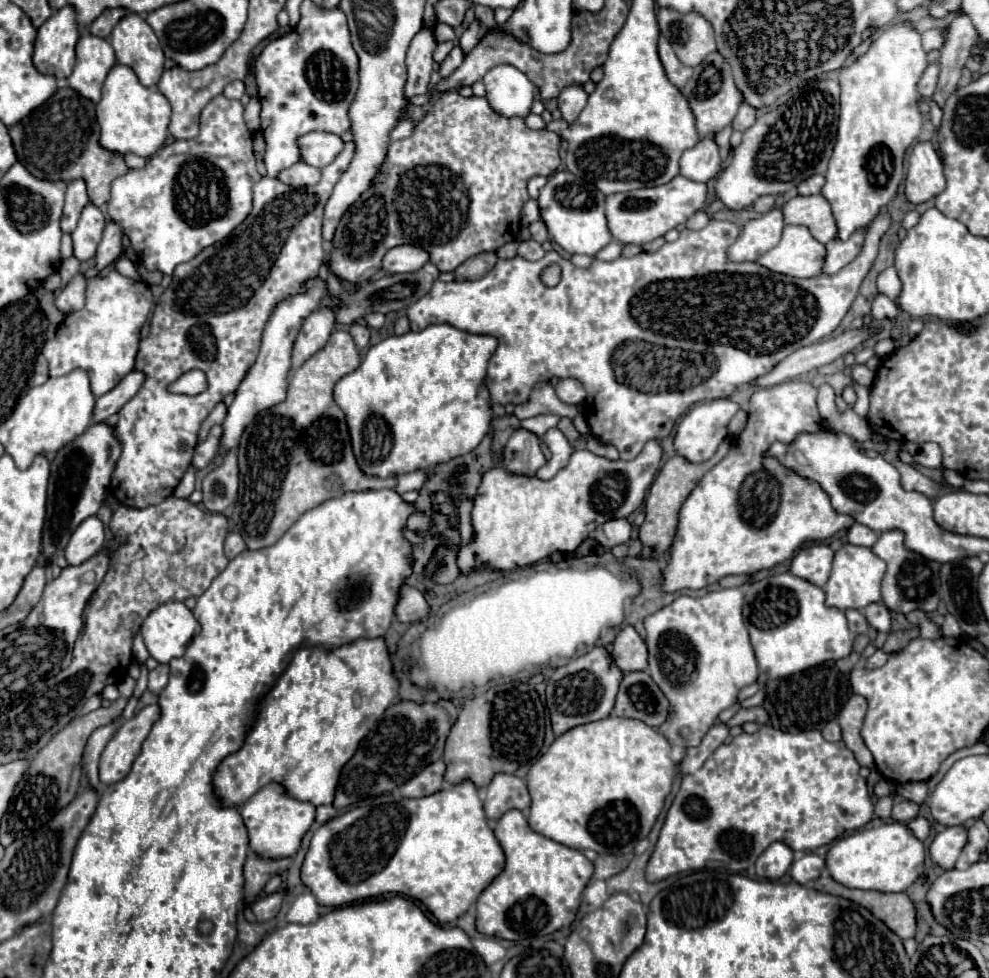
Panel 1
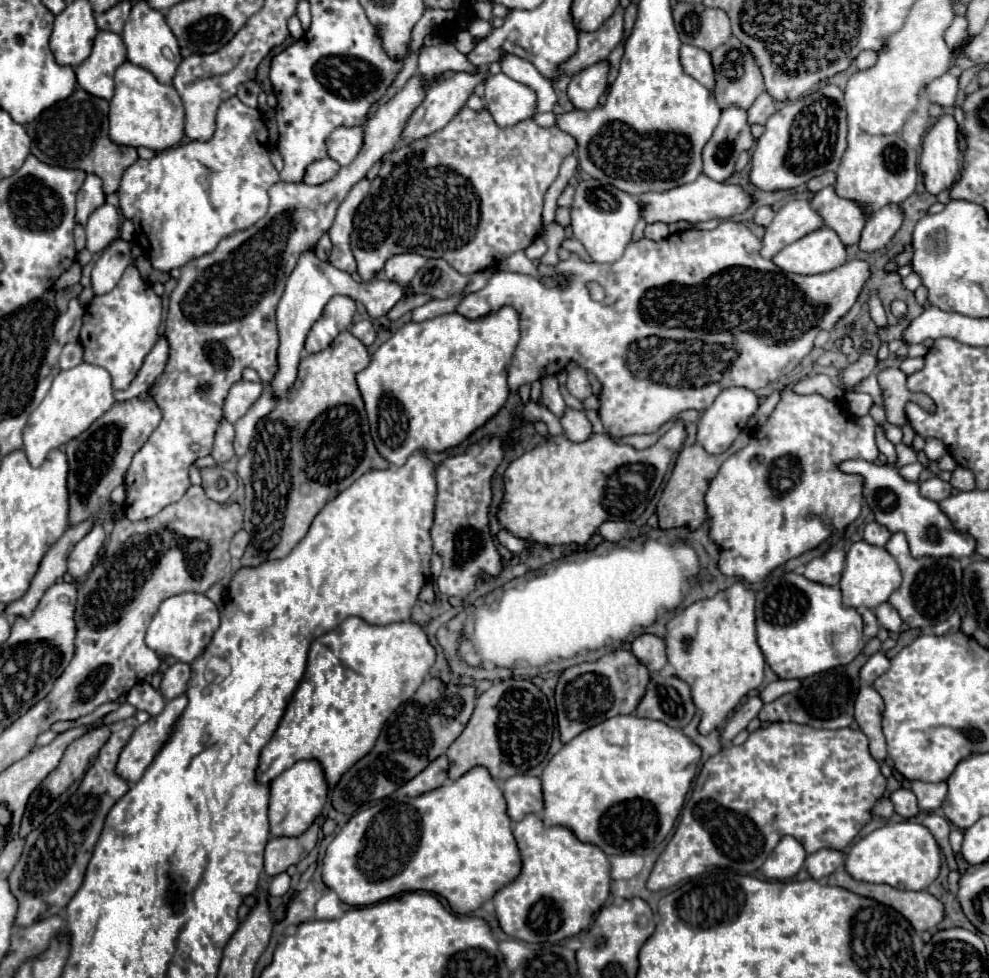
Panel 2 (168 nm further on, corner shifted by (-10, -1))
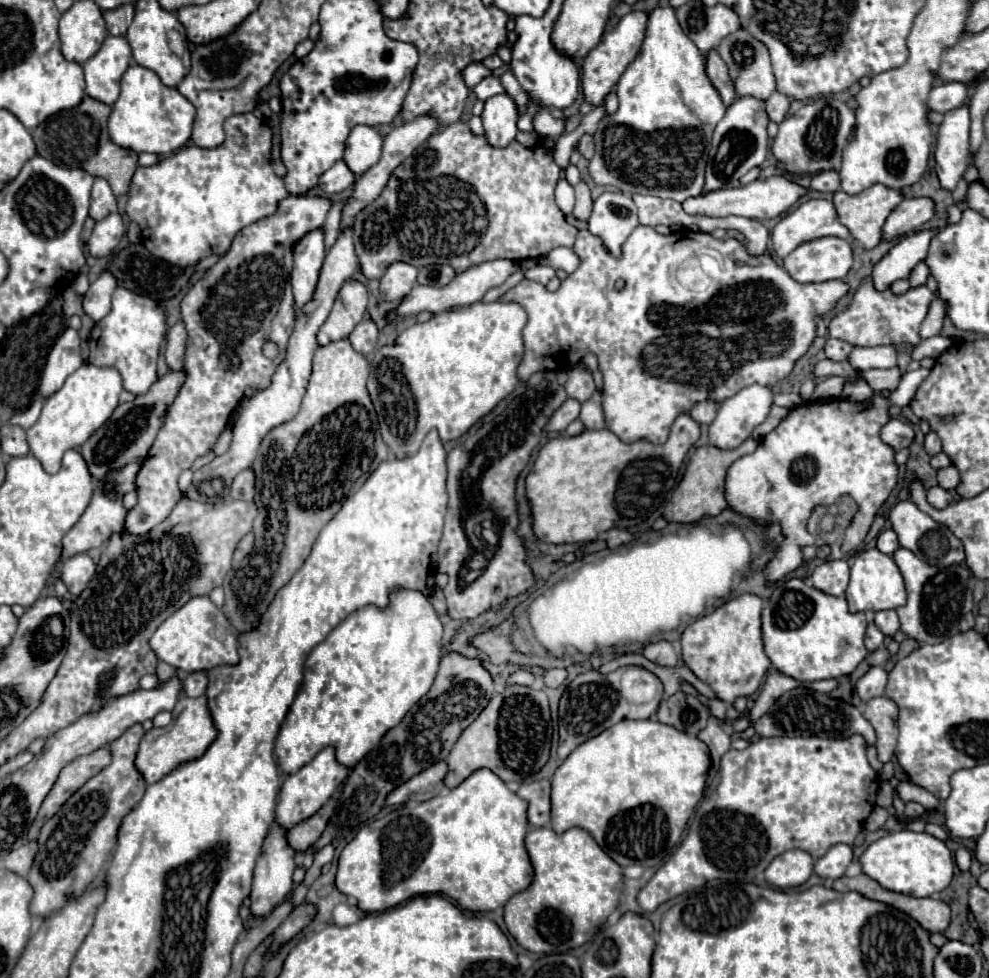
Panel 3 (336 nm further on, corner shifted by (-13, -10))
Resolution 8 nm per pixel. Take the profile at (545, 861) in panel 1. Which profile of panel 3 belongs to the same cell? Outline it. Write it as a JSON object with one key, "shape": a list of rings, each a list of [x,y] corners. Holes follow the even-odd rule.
{"shape":[[[550,827],[530,829],[526,849],[534,865],[534,881],[526,891],[516,893],[506,903],[506,927],[510,935],[532,953],[568,953],[584,945],[592,931],[602,927],[616,909],[624,887],[622,867],[580,827],[572,827],[562,835]]]}

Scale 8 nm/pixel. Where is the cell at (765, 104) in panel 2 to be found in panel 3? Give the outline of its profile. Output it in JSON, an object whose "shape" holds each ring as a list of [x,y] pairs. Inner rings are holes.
{"shape":[[[774,91],[774,93],[766,99],[766,113],[768,113],[768,117],[770,117],[772,121],[780,123],[780,121],[786,117],[786,113],[788,113],[790,103],[792,103],[790,97]]]}

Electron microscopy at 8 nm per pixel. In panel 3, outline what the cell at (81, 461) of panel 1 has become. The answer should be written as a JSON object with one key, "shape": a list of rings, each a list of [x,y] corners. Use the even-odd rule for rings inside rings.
{"shape":[[[170,369],[144,395],[138,395],[130,403],[118,405],[118,409],[112,413],[110,421],[106,421],[106,425],[102,425],[80,449],[94,479],[102,479],[110,469],[122,467],[122,465],[126,465],[126,461],[146,457],[148,449],[154,443],[154,437],[158,435],[158,431],[162,427],[166,409],[172,405],[174,397],[178,395],[178,389],[182,387],[184,381],[186,381],[186,373],[182,369],[180,371]]]}

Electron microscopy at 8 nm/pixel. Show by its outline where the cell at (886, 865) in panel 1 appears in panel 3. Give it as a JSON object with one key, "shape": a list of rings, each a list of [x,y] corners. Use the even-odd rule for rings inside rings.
{"shape":[[[892,831],[868,845],[864,855],[860,857],[860,863],[862,871],[868,877],[874,877],[874,881],[878,881],[880,885],[886,885],[886,889],[894,889],[896,893],[914,893],[914,897],[930,897],[940,893],[950,885],[954,875],[952,851],[944,841],[926,831]]]}

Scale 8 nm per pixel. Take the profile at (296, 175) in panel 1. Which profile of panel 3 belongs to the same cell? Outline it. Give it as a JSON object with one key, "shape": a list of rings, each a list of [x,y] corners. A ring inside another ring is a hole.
{"shape":[[[336,161],[324,175],[322,181],[318,183],[318,187],[326,193],[342,193],[344,189],[348,189],[352,183],[356,181],[354,173],[348,169],[348,165],[344,161]]]}

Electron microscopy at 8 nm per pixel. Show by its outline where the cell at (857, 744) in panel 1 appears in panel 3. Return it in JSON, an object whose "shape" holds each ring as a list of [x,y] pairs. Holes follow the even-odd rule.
{"shape":[[[874,697],[874,701],[866,703],[864,717],[876,729],[878,759],[882,763],[890,761],[894,755],[894,749],[896,749],[896,739],[898,739],[898,727],[896,727],[898,707],[896,707],[896,703],[888,697]]]}

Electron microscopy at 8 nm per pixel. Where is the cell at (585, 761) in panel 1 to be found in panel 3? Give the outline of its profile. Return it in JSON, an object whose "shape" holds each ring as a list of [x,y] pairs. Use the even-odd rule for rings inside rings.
{"shape":[[[624,719],[578,745],[556,769],[552,777],[552,829],[556,833],[564,833],[572,827],[586,829],[622,867],[658,867],[676,851],[682,831],[704,795],[708,769],[710,753],[706,743],[698,737],[656,719]]]}

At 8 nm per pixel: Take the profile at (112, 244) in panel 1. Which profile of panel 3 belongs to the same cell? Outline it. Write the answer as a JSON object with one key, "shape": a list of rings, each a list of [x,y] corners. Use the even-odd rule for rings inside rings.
{"shape":[[[102,271],[102,275],[90,285],[88,293],[84,295],[82,307],[84,313],[92,319],[92,321],[100,321],[110,313],[110,299],[114,293],[116,285],[114,285],[114,277],[110,277],[110,273]]]}

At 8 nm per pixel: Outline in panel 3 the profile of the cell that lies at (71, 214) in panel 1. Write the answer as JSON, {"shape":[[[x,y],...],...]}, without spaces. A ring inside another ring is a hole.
{"shape":[[[96,179],[94,181],[94,189],[92,189],[92,203],[90,203],[90,217],[100,221],[110,213],[118,211],[118,203],[116,197],[108,185],[106,179]]]}

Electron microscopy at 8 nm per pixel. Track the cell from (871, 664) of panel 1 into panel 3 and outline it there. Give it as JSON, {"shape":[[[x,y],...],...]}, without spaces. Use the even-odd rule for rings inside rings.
{"shape":[[[870,667],[870,671],[856,683],[856,691],[860,699],[866,703],[874,697],[884,695],[886,681],[888,681],[888,673],[882,667]]]}

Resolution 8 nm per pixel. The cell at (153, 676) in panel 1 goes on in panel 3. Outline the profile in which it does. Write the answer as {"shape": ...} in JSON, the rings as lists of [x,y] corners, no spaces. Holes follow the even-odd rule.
{"shape":[[[198,671],[198,673],[192,673],[188,679],[184,679],[182,685],[184,685],[182,695],[186,695],[186,697],[200,697],[200,695],[206,693],[208,677],[206,677],[206,673]]]}

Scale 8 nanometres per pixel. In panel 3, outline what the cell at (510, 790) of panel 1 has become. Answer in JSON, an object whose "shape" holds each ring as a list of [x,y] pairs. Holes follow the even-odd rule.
{"shape":[[[540,779],[534,783],[520,785],[518,795],[530,803],[528,807],[528,821],[530,827],[546,827],[550,821],[550,781]]]}

